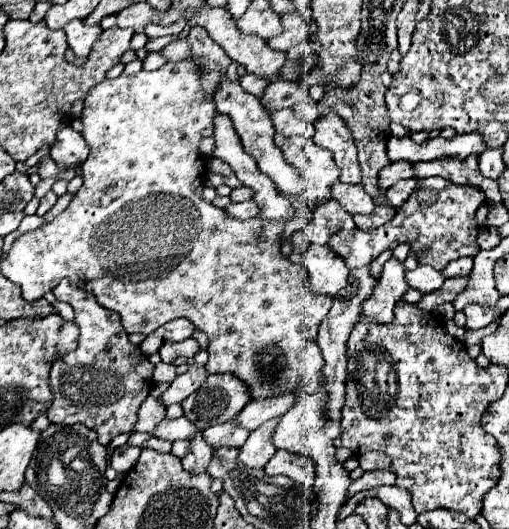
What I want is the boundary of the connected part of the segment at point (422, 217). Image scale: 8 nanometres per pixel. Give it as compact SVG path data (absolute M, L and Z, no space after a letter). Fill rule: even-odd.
M422 178L418 180L418 188L414 188L414 192L410 194L410 200L406 200L406 204L396 210L394 220L370 232L338 232L338 236L332 236L330 248L344 258L350 270L354 270L370 264L380 252L394 250L398 244L408 242L410 252L418 256L420 264L430 264L436 270L444 270L452 260L464 256L474 258L480 252L476 242L476 212L484 202L486 196L480 188L456 186L442 178Z

